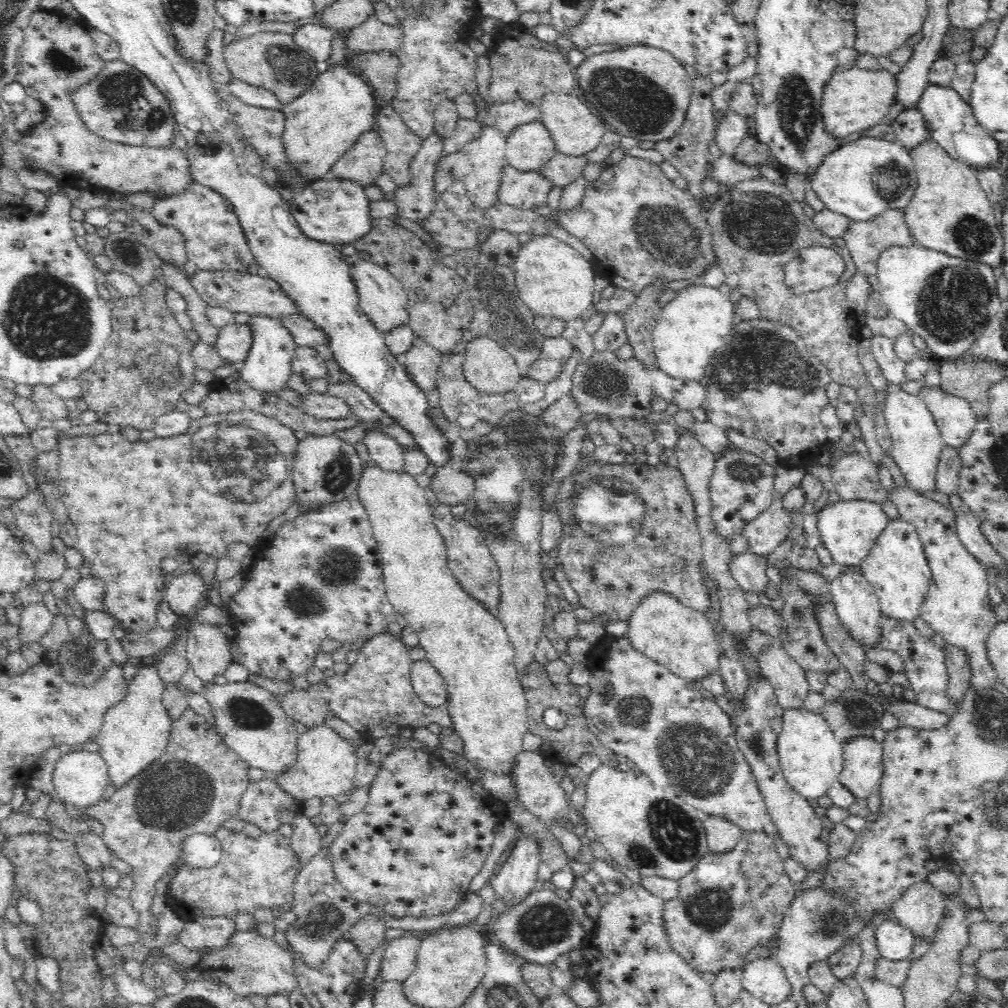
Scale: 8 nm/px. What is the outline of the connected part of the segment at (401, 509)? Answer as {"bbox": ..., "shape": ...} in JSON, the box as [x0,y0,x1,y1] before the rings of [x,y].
{"bbox":[357,463,529,773],"shape":[[[366,463],[357,488],[358,499],[369,514],[373,535],[382,553],[386,593],[394,613],[404,617],[407,625],[417,633],[419,646],[426,651],[425,660],[436,668],[445,682],[448,691],[446,709],[452,717],[454,731],[464,742],[464,758],[477,769],[484,767],[512,773],[515,758],[523,751],[523,738],[529,731],[527,694],[518,677],[515,648],[504,624],[480,600],[473,598],[450,571],[446,543],[434,523],[433,506],[426,488],[420,487],[414,478],[406,472],[383,471],[376,464]]]}

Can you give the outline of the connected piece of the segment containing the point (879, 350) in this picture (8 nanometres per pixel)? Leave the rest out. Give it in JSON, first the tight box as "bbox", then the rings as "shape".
{"bbox":[870,335,909,390],"shape":[[[874,335],[870,339],[874,358],[879,364],[882,374],[890,384],[893,384],[894,389],[900,390],[909,380],[905,371],[907,362],[900,360],[893,349],[895,338]]]}

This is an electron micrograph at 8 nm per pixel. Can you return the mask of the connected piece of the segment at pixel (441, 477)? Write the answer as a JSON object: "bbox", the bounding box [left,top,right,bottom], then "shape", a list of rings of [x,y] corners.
{"bbox":[429,463,474,506],"shape":[[[447,463],[437,468],[429,486],[441,503],[454,506],[474,494],[474,477]]]}

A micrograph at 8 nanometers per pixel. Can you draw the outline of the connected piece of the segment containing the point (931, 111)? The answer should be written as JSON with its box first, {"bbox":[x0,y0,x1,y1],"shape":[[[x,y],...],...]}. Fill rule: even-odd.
{"bbox":[916,84,1002,171],"shape":[[[930,84],[917,102],[916,108],[922,112],[926,128],[930,131],[929,140],[934,140],[942,146],[954,160],[976,171],[984,171],[985,168],[998,169],[1002,144],[996,138],[992,138],[992,132],[977,124],[969,103],[966,103],[951,86],[944,88]]]}

